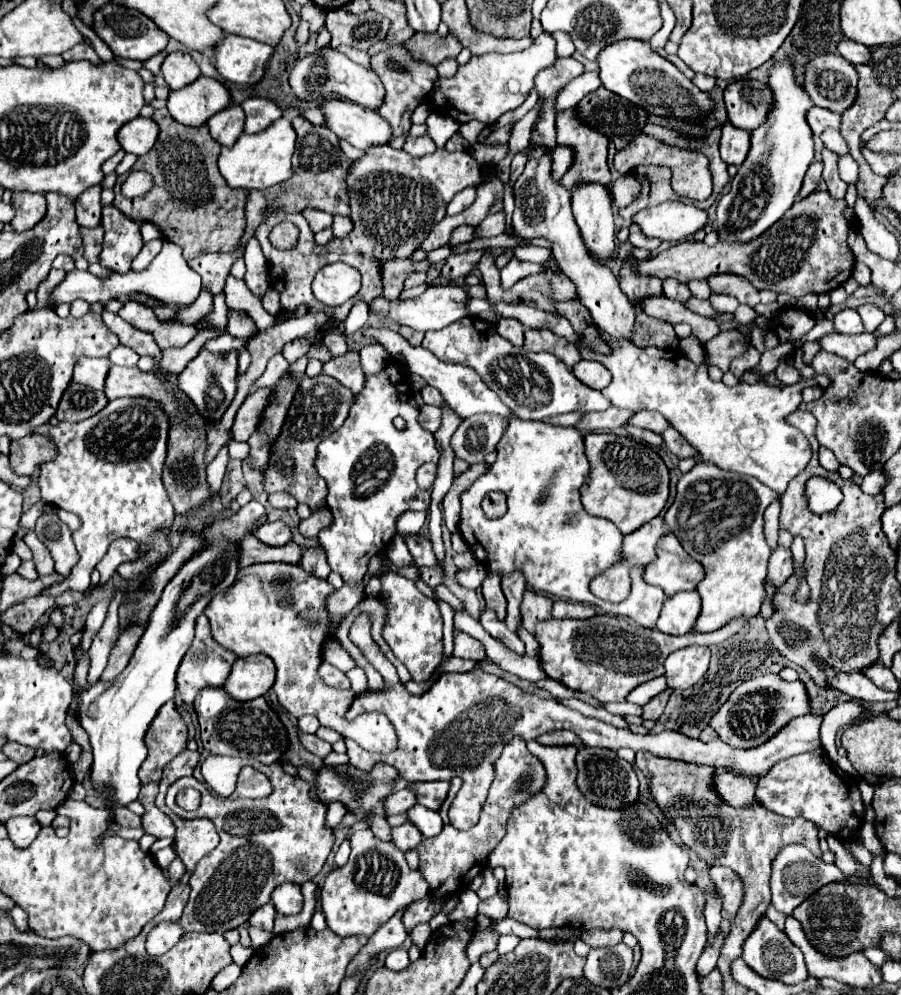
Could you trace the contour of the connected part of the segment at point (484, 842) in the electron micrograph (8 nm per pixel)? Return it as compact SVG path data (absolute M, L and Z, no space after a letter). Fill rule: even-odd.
M514 738L502 752L502 756L494 762L494 770L496 770L496 778L488 790L488 798L484 802L482 814L480 814L480 822L462 832L462 830L454 830L448 824L448 806L454 798L454 794L460 788L460 778L452 778L450 780L450 792L448 792L448 800L444 800L444 804L440 806L440 816L444 820L444 828L438 836L434 838L424 838L420 842L418 848L418 858L420 858L420 866L418 870L422 872L422 876L426 878L426 882L430 884L430 894L434 898L444 898L444 896L456 896L460 892L464 892L468 888L468 884L486 868L488 864L488 854L492 852L492 848L496 848L496 844L504 838L506 832L506 822L508 816L512 814L512 810L520 804L524 804L524 800L530 800L532 796L536 796L536 792L542 792L544 784L546 784L546 772L544 772L544 764L532 756L526 748L526 742L520 738Z

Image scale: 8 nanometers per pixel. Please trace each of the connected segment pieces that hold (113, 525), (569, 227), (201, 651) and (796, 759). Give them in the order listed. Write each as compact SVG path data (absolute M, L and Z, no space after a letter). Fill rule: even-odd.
M118 398L88 420L58 422L56 426L42 424L32 434L50 438L58 450L54 460L40 464L38 484L42 500L74 512L82 522L74 532L80 562L72 568L70 578L44 588L40 596L60 596L70 590L84 594L90 588L90 572L116 538L132 538L146 546L142 560L126 562L118 568L122 580L138 580L152 564L168 558L172 550L170 528L174 524L174 508L160 480L166 458L168 418L156 402Z
M550 154L540 160L530 160L526 164L524 172L514 184L514 192L516 192L516 210L512 216L514 232L524 238L550 240L560 270L578 286L580 302L590 310L596 328L608 332L610 336L616 336L616 340L620 338L630 340L636 322L636 308L620 290L618 280L614 278L610 268L594 260L588 248L584 246L570 210L570 192L550 178Z
M204 614L198 616L194 642L192 642L192 646L188 648L188 652L184 654L184 658L182 658L182 662L180 662L180 668L178 668L178 672L176 672L176 684L178 684L178 692L180 692L180 696L182 696L182 702L184 702L184 704L192 704L194 698L196 698L196 694L198 694L198 690L208 688L208 686L222 686L222 684L226 682L228 674L230 674L230 668L232 668L234 660L236 660L236 656L234 656L230 650L218 646L218 644L212 640L208 618L206 618Z
M822 748L790 756L774 764L768 776L760 778L756 798L768 810L780 816L802 816L812 820L818 828L828 830L828 834L840 834L840 838L852 836L852 832L862 824L864 816L864 804L858 786L846 784L846 774L828 758L826 752L822 752Z

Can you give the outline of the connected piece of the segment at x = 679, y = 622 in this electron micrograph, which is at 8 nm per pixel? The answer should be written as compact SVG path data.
M696 590L680 592L664 602L656 628L664 634L682 636L690 632L700 614L700 596Z

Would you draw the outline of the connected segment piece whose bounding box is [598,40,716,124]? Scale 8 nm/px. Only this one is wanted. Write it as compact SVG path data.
M622 40L606 46L600 56L600 80L602 86L614 90L618 96L632 100L634 104L644 104L644 110L654 116L678 118L686 122L702 122L714 110L714 98L694 86L690 78L686 78L670 60L660 56L650 48L648 42L640 40Z

